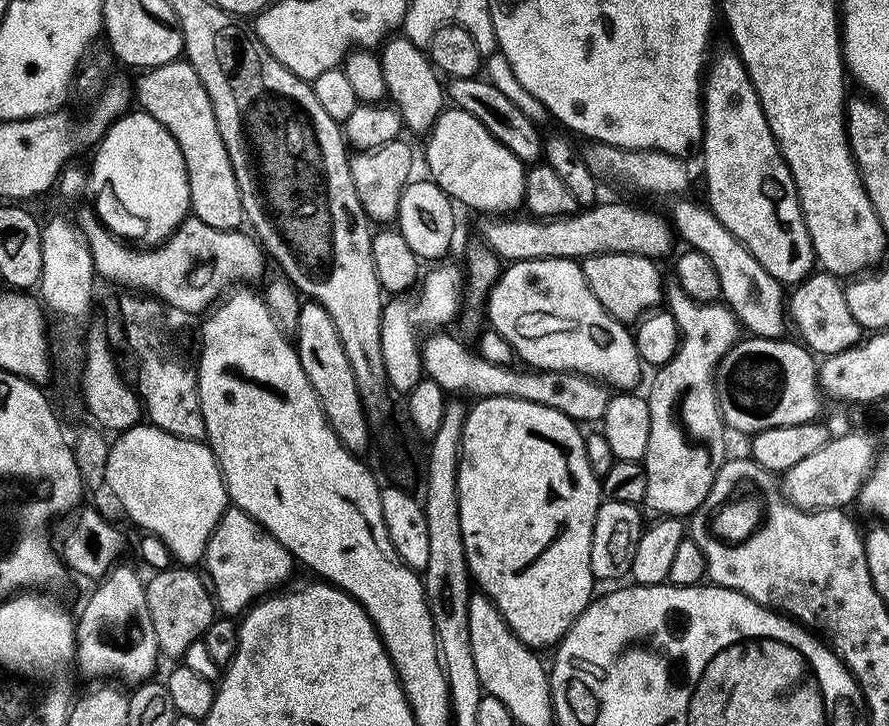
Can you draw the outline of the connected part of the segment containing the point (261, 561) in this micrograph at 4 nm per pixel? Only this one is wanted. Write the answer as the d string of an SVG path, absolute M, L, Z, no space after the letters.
M235 506L229 507L224 513L216 533L210 538L203 563L208 564L208 576L212 579L210 588L215 603L228 618L247 613L257 602L283 589L292 571L298 568L297 561L282 542L276 541L259 522Z

